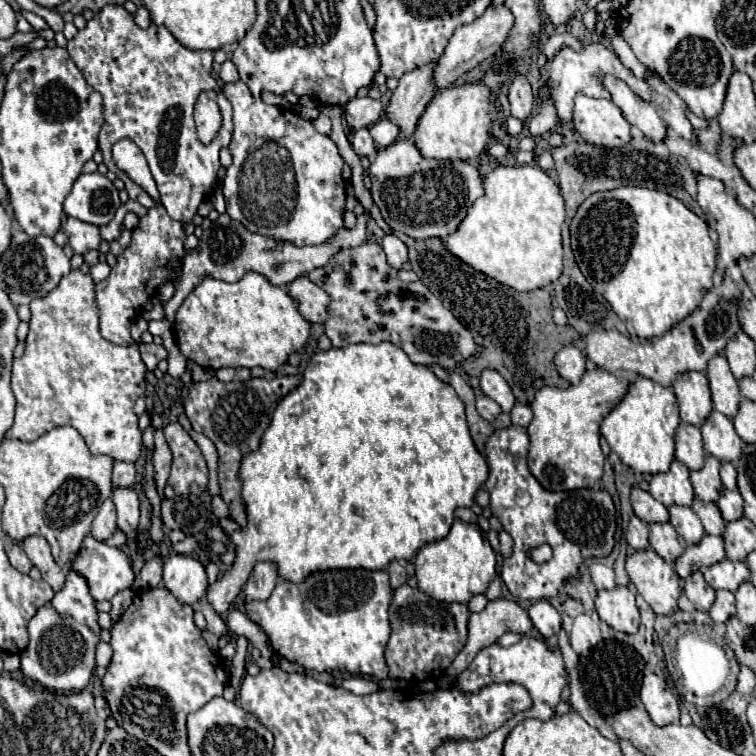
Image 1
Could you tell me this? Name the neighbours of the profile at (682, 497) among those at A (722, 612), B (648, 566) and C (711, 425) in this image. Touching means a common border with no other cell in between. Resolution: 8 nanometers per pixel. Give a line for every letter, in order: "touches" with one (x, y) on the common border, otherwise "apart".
A: apart
B: apart
C: apart

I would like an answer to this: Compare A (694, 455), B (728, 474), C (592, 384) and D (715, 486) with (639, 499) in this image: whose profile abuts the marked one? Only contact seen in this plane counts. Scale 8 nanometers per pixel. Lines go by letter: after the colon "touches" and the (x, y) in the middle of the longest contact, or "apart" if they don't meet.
A: apart
B: apart
C: apart
D: apart

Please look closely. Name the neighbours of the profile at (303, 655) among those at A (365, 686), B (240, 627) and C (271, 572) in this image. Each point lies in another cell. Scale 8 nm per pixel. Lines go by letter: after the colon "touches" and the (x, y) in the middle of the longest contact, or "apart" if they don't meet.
A: touches (366, 676)
B: touches (260, 627)
C: touches (267, 597)

